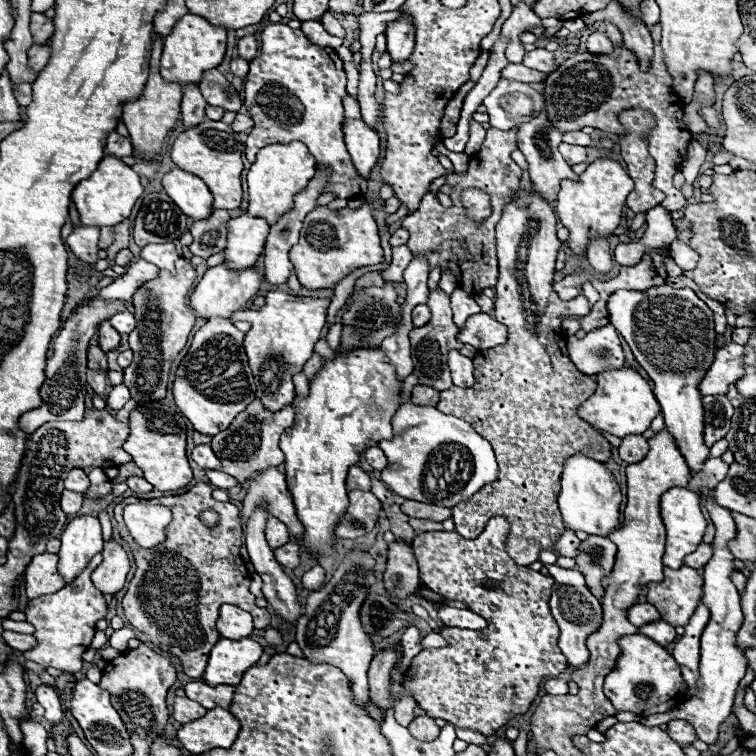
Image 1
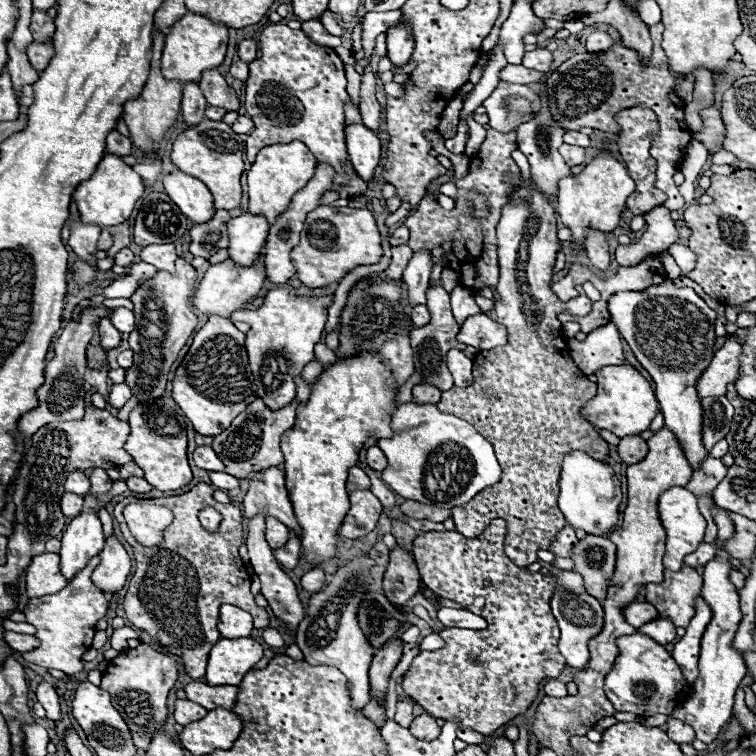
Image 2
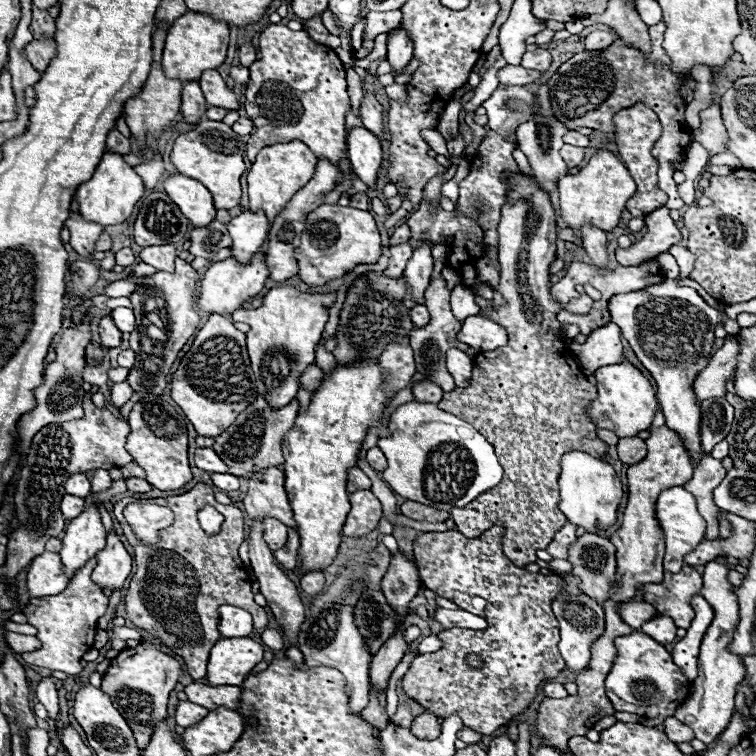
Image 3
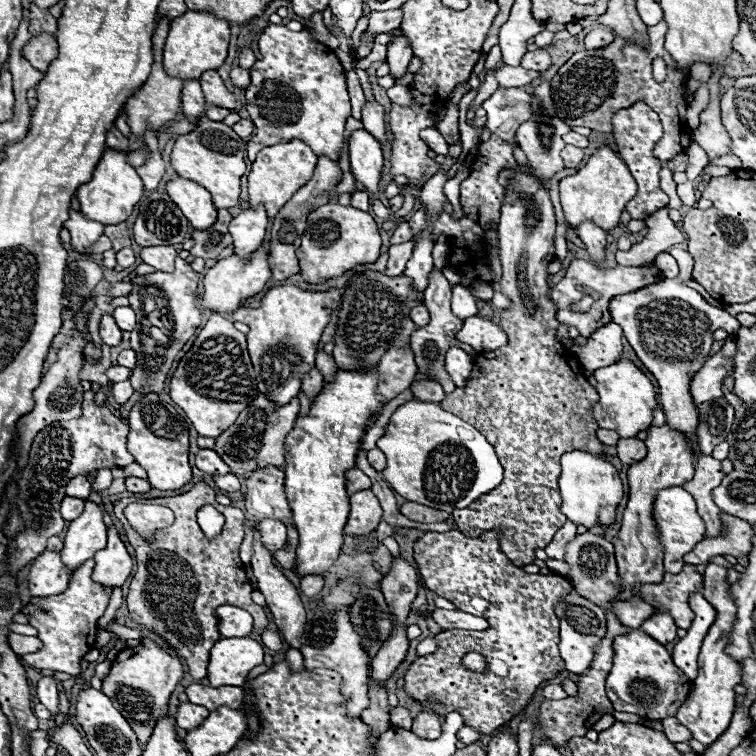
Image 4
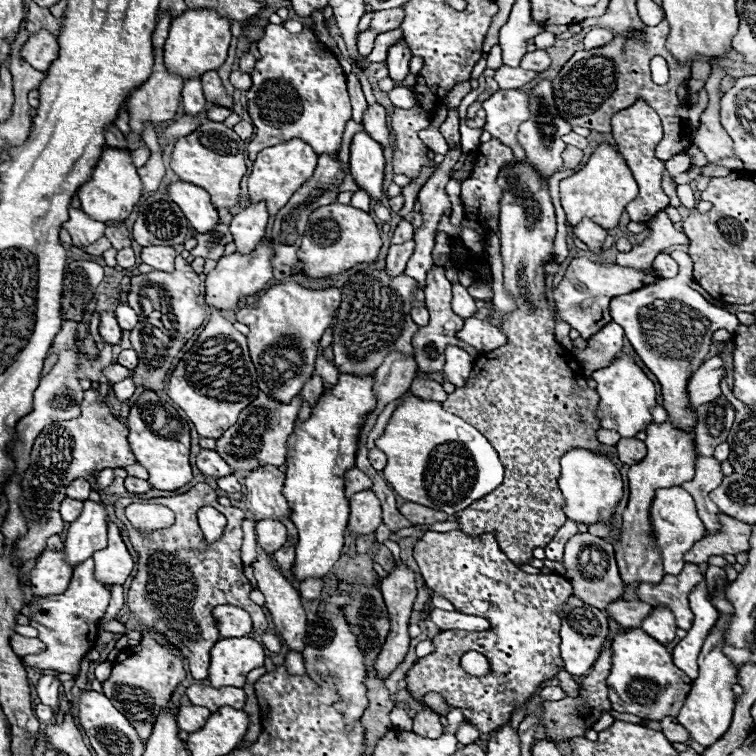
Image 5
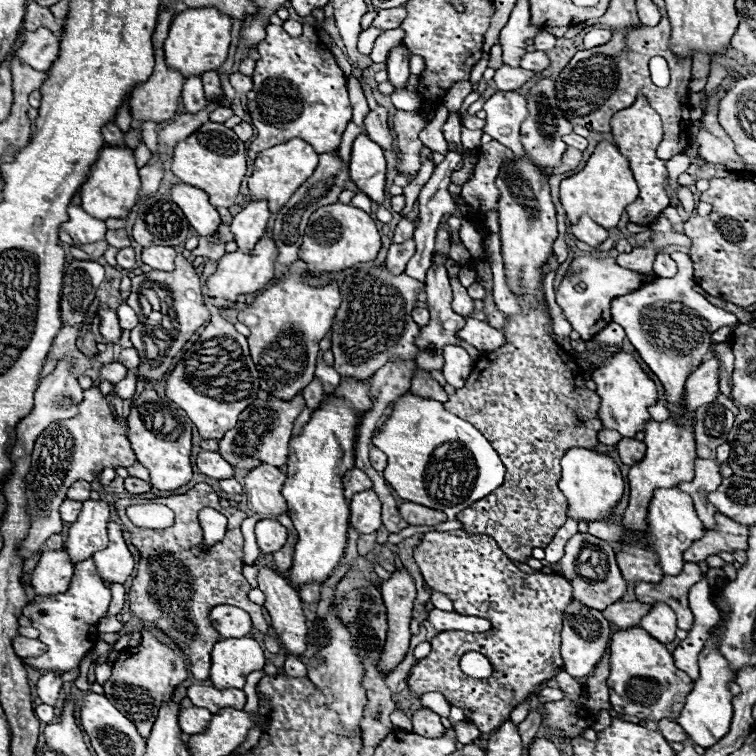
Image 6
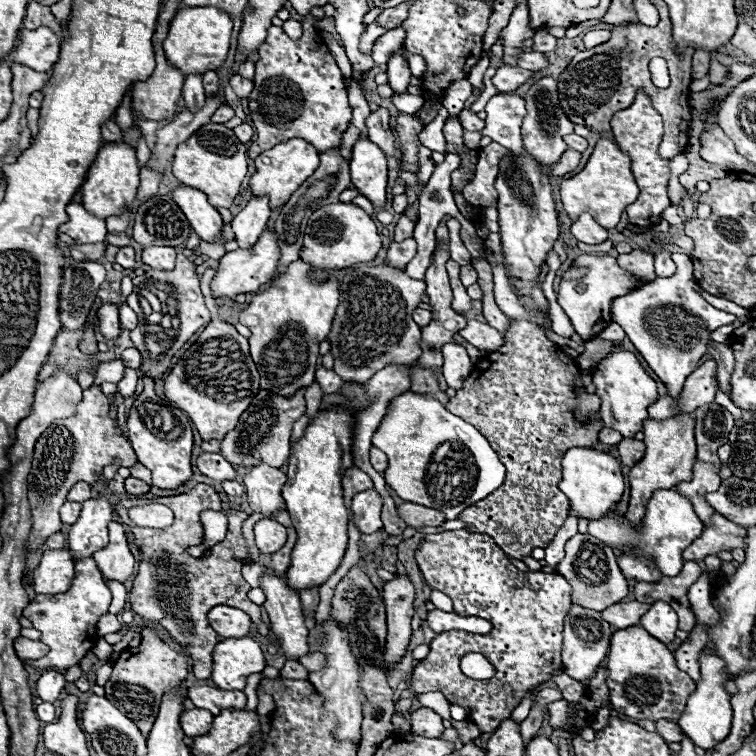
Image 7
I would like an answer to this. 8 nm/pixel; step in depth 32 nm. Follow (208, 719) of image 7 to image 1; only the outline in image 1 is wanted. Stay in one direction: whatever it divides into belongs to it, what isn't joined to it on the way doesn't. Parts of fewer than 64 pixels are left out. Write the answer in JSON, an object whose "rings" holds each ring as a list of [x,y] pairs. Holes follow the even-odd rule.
{"rings":[[[176,696],[176,698],[174,698],[172,716],[174,716],[180,724],[186,724],[186,722],[190,722],[190,720],[198,720],[198,718],[202,718],[204,714],[206,714],[206,710],[204,710],[200,704],[188,700],[186,696]]]}

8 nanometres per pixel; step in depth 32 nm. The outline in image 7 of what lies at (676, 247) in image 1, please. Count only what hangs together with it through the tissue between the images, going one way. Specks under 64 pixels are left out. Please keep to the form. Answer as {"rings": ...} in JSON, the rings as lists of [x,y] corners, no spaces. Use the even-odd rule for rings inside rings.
{"rings":[[[672,253],[671,258],[676,264],[676,274],[670,278],[656,278],[626,296],[618,296],[612,302],[612,320],[624,328],[630,342],[666,384],[668,396],[676,398],[680,396],[684,380],[700,366],[702,356],[708,352],[710,334],[720,326],[732,324],[736,316],[714,308],[692,288],[695,281],[691,257]]]}

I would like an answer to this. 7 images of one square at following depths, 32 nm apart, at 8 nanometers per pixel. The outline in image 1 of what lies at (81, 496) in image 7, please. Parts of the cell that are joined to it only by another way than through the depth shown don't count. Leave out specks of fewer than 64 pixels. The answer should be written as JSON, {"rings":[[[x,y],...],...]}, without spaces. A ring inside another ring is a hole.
{"rings":[[[72,468],[72,472],[68,472],[68,478],[64,480],[64,486],[66,486],[68,490],[74,490],[74,492],[82,492],[82,494],[84,494],[84,492],[88,490],[90,482],[88,482],[88,476],[86,476],[84,470]]]}

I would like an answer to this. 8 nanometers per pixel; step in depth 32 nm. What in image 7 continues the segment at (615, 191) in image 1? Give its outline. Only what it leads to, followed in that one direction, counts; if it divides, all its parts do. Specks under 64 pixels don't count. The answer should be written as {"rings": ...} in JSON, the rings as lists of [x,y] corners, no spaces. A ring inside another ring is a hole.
{"rings":[[[598,140],[588,164],[576,176],[562,180],[560,184],[560,198],[564,210],[568,212],[570,220],[574,222],[580,212],[588,212],[600,226],[616,228],[624,208],[638,198],[638,186],[634,182],[630,170],[630,158],[620,152],[620,148],[610,140]]]}

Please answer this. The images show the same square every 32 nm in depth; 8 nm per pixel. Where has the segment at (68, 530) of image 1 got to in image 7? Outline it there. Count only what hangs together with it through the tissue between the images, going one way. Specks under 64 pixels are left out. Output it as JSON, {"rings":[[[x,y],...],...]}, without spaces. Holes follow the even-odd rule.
{"rings":[[[106,496],[84,502],[82,514],[68,532],[68,550],[74,560],[92,556],[108,544],[108,522],[112,520],[112,504]]]}

